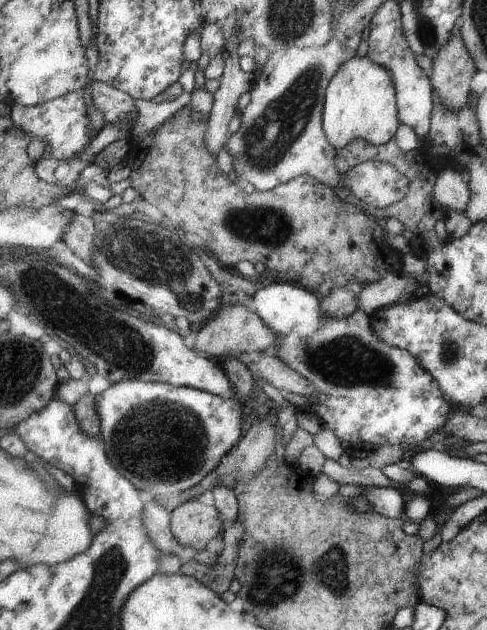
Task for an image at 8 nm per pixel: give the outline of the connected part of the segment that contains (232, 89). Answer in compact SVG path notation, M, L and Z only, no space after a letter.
M229 39L224 44L223 73L219 78L219 87L213 93L207 132L203 136L205 146L214 156L229 136L227 127L238 112L237 100L244 92L250 92L254 84L253 74L245 73L238 67L237 44L233 40Z

